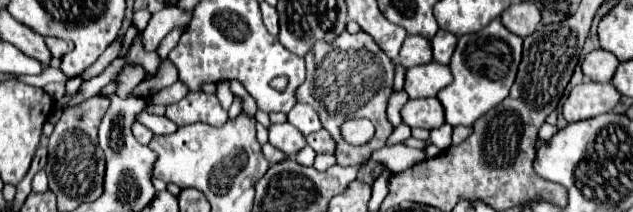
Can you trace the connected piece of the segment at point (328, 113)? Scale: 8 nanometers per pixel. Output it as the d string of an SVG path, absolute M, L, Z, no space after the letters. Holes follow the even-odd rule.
M342 32L334 42L316 42L314 50L306 54L306 80L302 86L298 86L296 100L316 108L322 126L336 140L336 156L340 166L362 164L370 156L370 152L382 148L386 138L392 134L394 126L390 126L390 120L386 116L386 104L392 94L392 80L394 80L392 60L364 32L356 34ZM354 118L368 118L374 124L374 136L364 146L344 144L344 138L340 134L340 126L346 120Z

